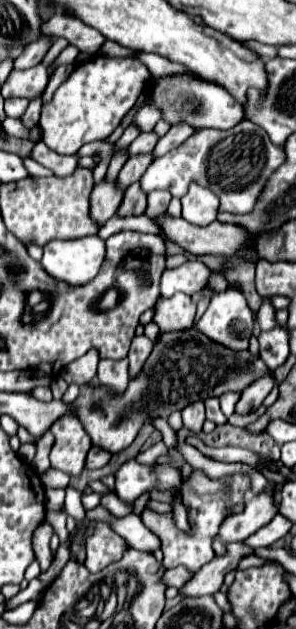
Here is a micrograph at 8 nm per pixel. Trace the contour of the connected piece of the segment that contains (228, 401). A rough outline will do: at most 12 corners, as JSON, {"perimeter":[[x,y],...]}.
{"perimeter":[[227,392],[221,400],[223,414],[229,416],[235,412],[239,394]]}

